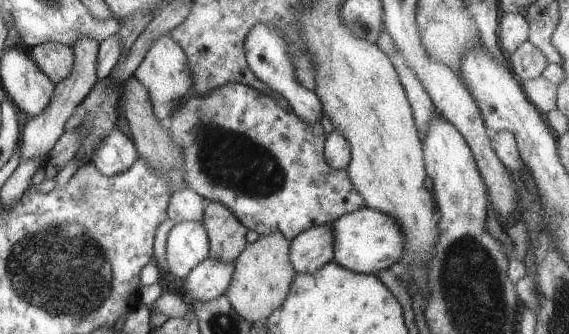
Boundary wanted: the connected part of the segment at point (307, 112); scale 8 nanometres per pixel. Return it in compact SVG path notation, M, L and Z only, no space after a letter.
M258 23L248 33L244 41L244 48L248 66L253 70L253 73L289 101L291 111L296 117L308 124L319 124L324 114L321 102L313 90L308 90L304 86L300 67L297 65L294 67L291 63L283 37L267 24Z

